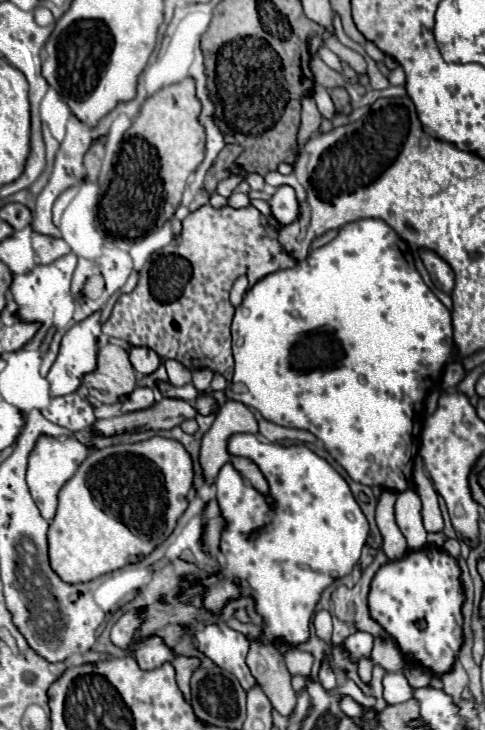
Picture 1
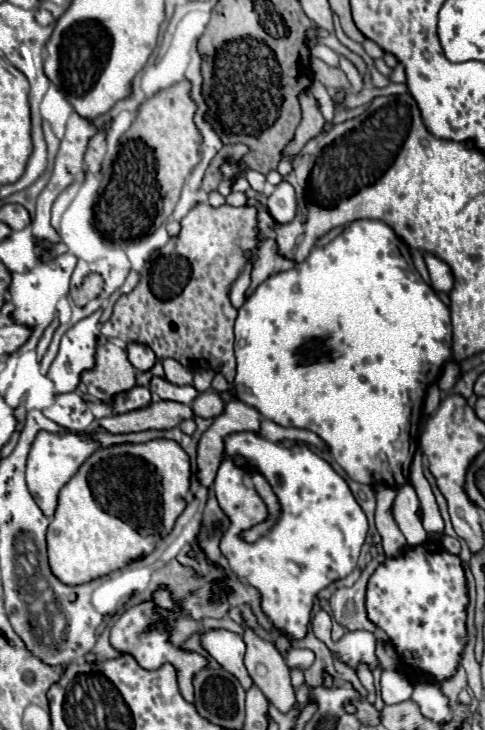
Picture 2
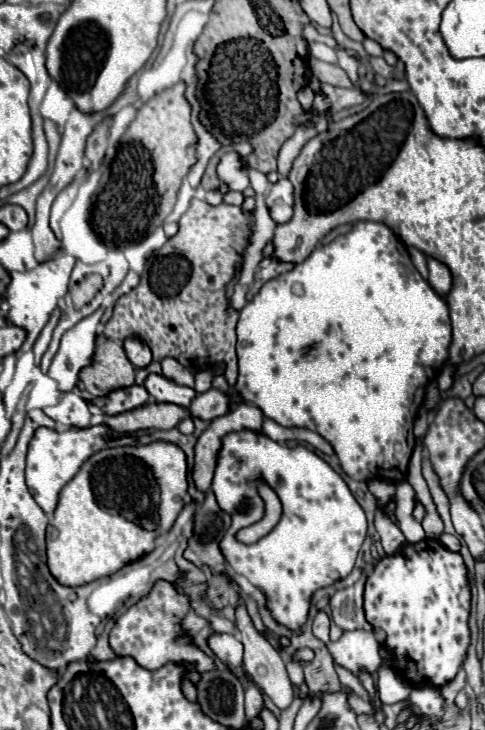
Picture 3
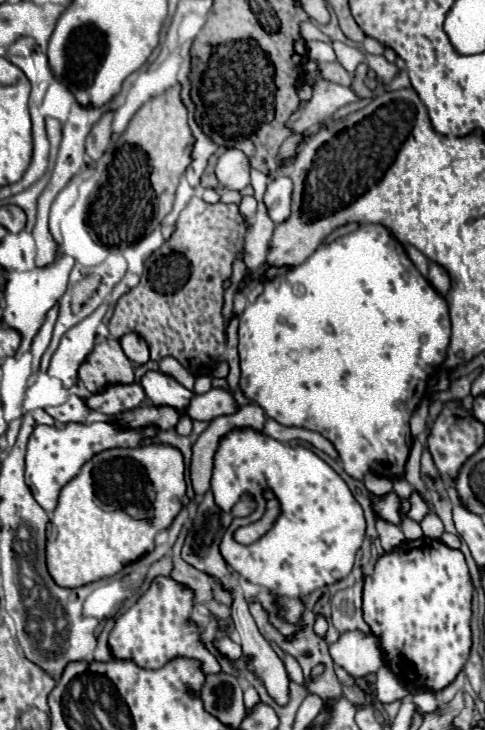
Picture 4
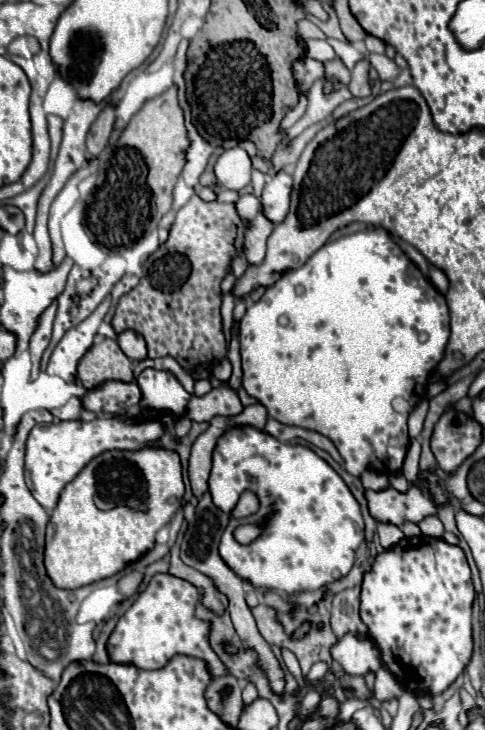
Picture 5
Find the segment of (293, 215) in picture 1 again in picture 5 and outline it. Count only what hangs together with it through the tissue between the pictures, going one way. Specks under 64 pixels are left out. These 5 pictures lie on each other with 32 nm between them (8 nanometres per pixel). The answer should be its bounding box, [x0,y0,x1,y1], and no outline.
[262,172,290,224]

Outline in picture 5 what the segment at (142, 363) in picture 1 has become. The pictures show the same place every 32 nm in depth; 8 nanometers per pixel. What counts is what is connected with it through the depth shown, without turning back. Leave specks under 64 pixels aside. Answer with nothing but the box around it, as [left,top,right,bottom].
[116,330,148,362]

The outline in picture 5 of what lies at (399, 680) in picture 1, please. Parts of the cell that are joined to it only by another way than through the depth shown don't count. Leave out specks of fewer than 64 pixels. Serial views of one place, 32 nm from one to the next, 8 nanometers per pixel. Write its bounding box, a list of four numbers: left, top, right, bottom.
[374,668,404,702]

